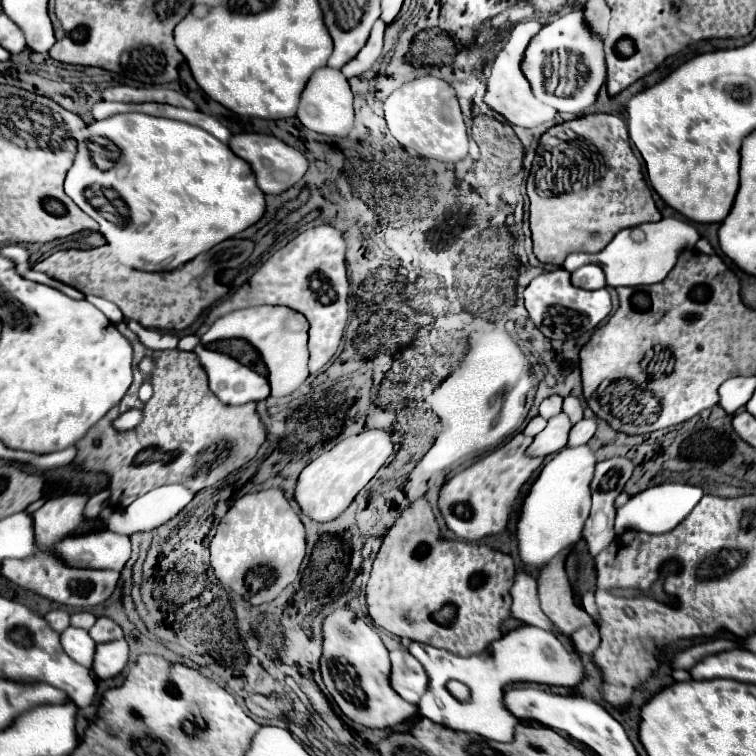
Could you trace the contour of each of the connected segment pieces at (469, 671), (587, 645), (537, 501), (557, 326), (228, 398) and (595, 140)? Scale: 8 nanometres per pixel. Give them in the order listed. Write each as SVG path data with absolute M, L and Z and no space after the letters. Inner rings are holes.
M530 624L510 630L500 640L492 642L490 650L486 650L480 656L460 658L446 650L438 650L420 642L412 642L408 650L424 666L428 674L428 688L418 704L420 714L452 730L480 734L484 738L498 740L498 742L510 742L516 724L520 724L520 720L504 704L503 689L506 684L538 682L538 684L550 684L550 686L574 688L584 680L582 658L578 656L578 660L572 660L558 640L550 640L548 630L536 630L536 626L530 626ZM450 680L458 680L466 684L470 688L472 702L456 700L446 688Z
M590 624L590 626L586 626L586 628L576 630L576 632L572 634L572 642L576 644L576 652L578 652L582 658L590 656L590 654L598 648L598 644L600 644L598 626L596 626L596 624Z
M588 446L562 448L542 468L522 502L520 520L516 526L520 560L526 566L542 568L570 544L582 538L582 526L590 514L590 480L594 474L596 458Z
M582 266L572 274L564 268L558 268L552 272L540 274L528 284L528 288L524 290L524 304L530 314L530 320L546 338L570 340L590 332L610 314L612 310L610 294L604 286L606 286L604 274L598 266ZM570 280L576 288L570 284Z
M202 342L194 348L194 352L208 372L210 390L224 404L258 402L270 396L270 382L228 354L208 350Z
M612 114L580 116L544 132L526 186L530 198L534 256L542 264L562 266L564 258L572 252L600 252L620 230L662 218L652 200L652 192L644 182L640 162L636 160L628 142L628 130L624 122Z

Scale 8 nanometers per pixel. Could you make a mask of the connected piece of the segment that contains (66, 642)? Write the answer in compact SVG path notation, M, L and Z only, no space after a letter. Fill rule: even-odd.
M70 626L60 634L60 642L62 642L62 648L70 654L70 658L74 662L90 668L90 664L94 660L96 642L90 638L90 634L86 630Z

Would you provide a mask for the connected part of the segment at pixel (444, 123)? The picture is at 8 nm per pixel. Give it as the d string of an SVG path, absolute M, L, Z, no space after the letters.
M422 76L394 90L384 102L392 136L408 150L440 162L458 162L468 154L468 128L464 124L454 88L434 76Z

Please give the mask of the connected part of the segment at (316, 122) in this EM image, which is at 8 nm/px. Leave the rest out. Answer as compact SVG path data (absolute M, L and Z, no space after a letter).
M318 68L318 72L314 72L302 92L300 98L300 108L298 108L298 120L318 132L318 134L326 134L326 136L348 136L352 126L354 126L354 106L352 106L352 92L348 86L348 80L342 76L340 70L334 68Z

